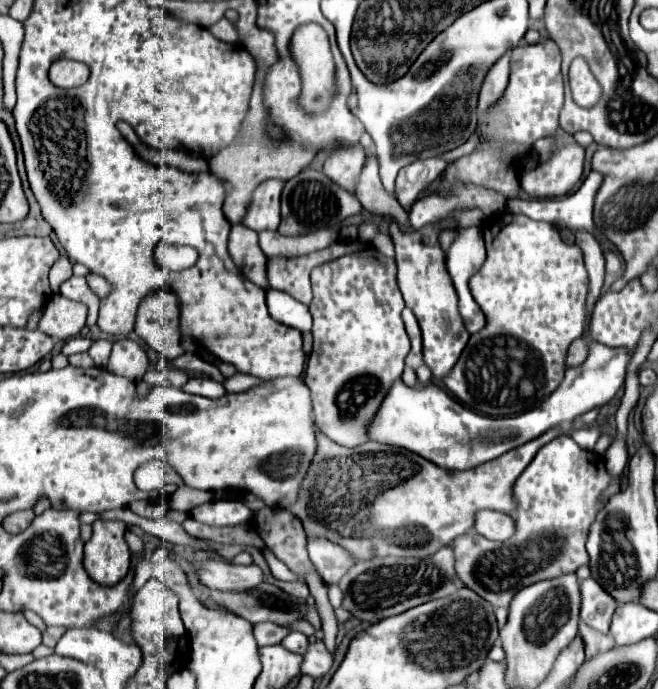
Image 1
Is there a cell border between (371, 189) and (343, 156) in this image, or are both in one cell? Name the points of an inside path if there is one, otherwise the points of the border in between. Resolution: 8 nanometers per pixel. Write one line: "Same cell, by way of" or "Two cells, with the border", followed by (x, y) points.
Two cells, with the border (353, 193), (353, 188), (356, 186), (363, 164), (365, 163), (366, 153)

